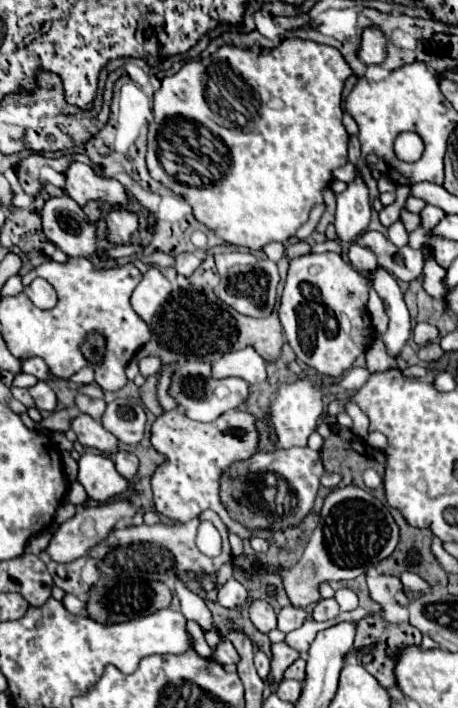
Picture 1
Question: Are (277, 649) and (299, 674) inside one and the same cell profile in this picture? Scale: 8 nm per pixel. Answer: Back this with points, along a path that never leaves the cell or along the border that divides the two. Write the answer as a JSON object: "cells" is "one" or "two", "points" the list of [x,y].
{"cells":"two","points":[[283,679],[286,670],[290,666],[292,666],[292,664],[294,664],[296,660],[299,660],[303,656]]}

